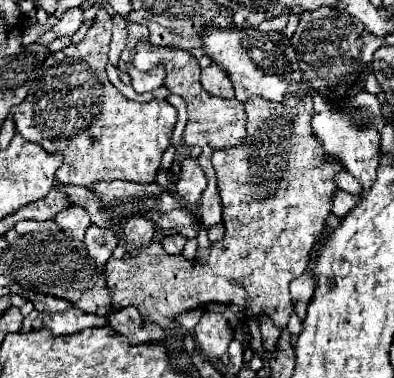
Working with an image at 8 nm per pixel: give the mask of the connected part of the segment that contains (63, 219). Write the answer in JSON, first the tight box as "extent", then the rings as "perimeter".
{"extent":[54,205,90,239],"perimeter":[[[72,205],[72,207],[64,209],[62,213],[58,213],[54,217],[54,221],[72,239],[84,239],[84,233],[86,233],[86,229],[90,225],[88,213],[82,207],[78,207],[78,205]]]}

